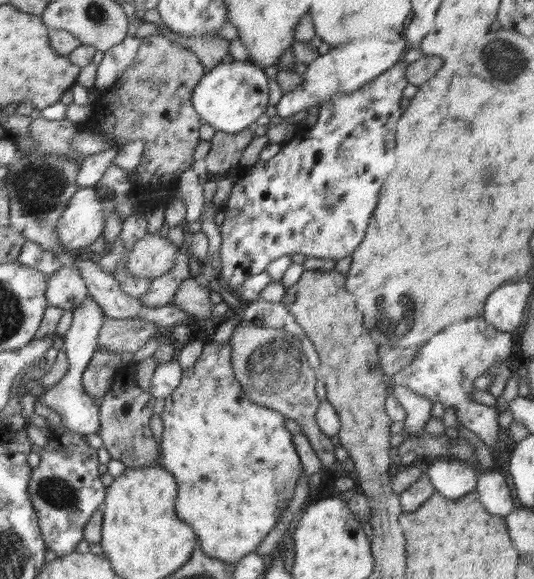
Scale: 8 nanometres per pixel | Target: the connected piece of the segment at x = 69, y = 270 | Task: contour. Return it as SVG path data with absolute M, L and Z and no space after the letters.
M65 263L47 279L45 298L49 307L74 310L85 301L88 289L75 266Z

